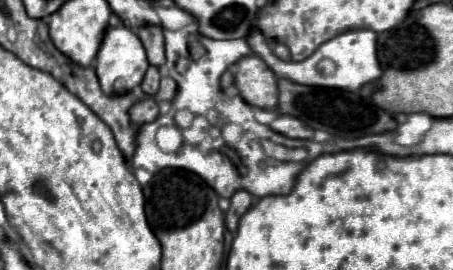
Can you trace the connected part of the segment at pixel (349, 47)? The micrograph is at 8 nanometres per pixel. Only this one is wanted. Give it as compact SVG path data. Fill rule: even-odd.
M252 30L248 36L248 44L254 54L258 54L270 70L278 78L294 80L296 84L306 84L306 86L322 86L322 88L340 88L340 90L358 90L362 84L378 80L382 70L376 58L376 32L372 30L348 30L344 34L334 36L332 40L324 42L310 58L302 62L284 62L278 56L274 56L268 40L260 30Z

